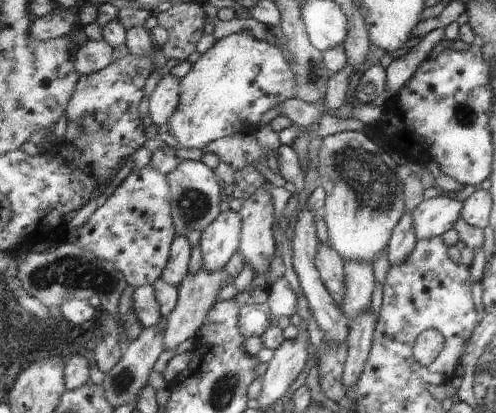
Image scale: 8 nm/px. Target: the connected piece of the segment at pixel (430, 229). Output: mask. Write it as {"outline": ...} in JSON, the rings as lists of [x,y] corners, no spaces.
{"outline":[[[448,195],[426,198],[414,212],[414,223],[419,239],[432,239],[455,229],[462,219],[465,202]]]}

